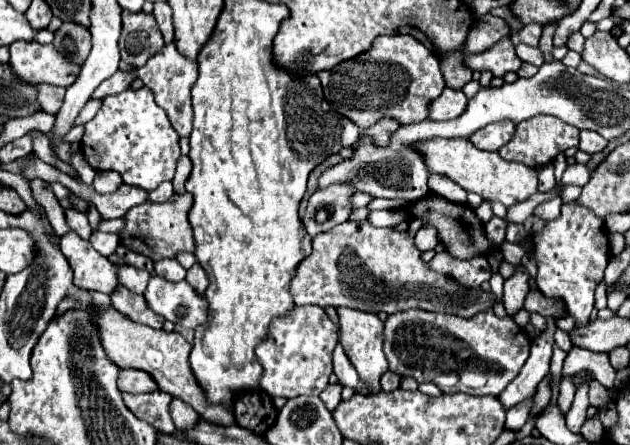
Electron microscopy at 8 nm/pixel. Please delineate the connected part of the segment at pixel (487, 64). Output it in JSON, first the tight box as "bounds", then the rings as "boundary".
{"bounds":[462,36,522,78],"boundary":[[[510,36],[502,38],[490,50],[484,50],[480,54],[468,54],[462,58],[464,66],[472,72],[492,72],[492,76],[502,78],[506,72],[518,72],[522,66],[522,60],[516,56],[514,46],[510,42]]]}

